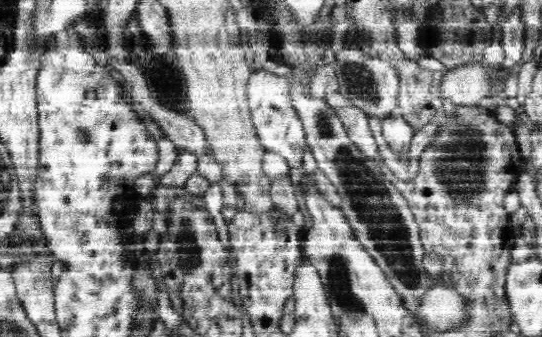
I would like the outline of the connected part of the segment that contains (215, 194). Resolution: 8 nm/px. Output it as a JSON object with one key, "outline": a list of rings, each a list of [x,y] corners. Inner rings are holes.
{"outline":[[[215,182],[210,184],[199,199],[203,202],[206,210],[210,212],[213,222],[216,224],[216,228],[218,228],[218,236],[220,236],[220,240],[222,240],[224,247],[228,249],[228,260],[230,260],[230,266],[232,266],[232,276],[234,276],[236,273],[236,258],[231,251],[228,225],[224,221],[221,213],[224,201],[222,201],[222,188],[220,188],[220,183]]]}

